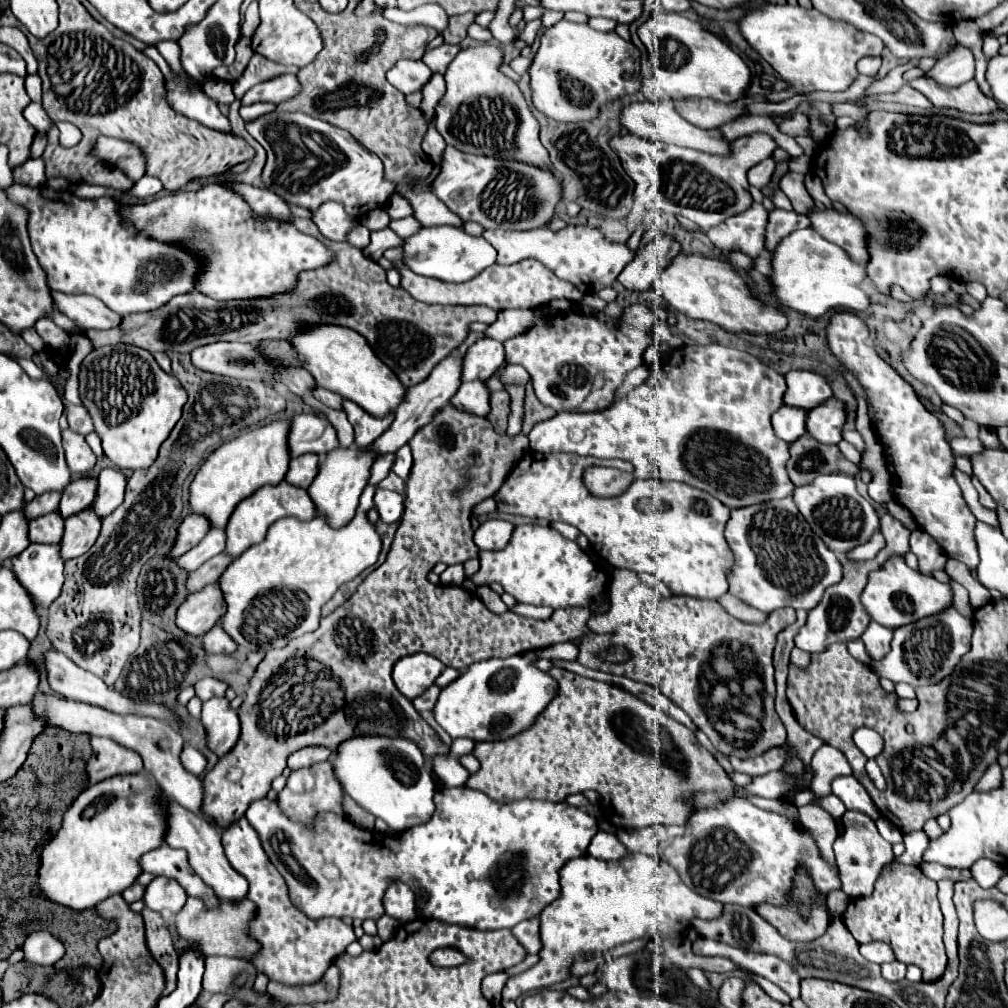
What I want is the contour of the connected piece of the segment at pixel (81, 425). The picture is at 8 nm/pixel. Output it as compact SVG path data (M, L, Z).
M64 396L61 397L61 400L66 407L69 429L75 431L75 433L81 433L81 435L89 435L93 431L93 423L91 423L87 409L70 404Z

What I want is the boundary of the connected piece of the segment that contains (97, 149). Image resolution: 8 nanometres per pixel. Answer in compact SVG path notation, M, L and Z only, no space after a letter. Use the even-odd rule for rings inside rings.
M99 137L91 149L91 155L99 157L99 161L111 167L121 169L131 181L137 181L145 175L143 153L131 143L125 143L113 137Z

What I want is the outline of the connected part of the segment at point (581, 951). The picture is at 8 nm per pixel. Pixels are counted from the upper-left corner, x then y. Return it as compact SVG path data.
M629 853L627 857L619 861L603 861L595 859L591 855L571 859L563 869L559 871L561 875L561 897L549 903L541 915L541 951L539 951L539 963L531 967L529 971L511 977L503 989L503 999L517 999L519 995L531 991L531 989L541 989L549 987L555 983L561 983L571 977L571 965L589 953L597 951L611 951L623 943L635 941L635 939L675 939L683 937L685 931L689 929L693 919L717 919L723 913L723 905L715 903L713 899L707 899L695 891L691 891L677 871L661 859L649 857L649 855L639 855L639 853Z

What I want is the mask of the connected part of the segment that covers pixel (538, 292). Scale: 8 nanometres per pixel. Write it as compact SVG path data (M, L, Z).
M523 259L513 265L491 265L483 269L475 279L467 283L443 283L439 279L423 279L423 275L415 275L415 271L407 271L407 267L395 267L401 275L401 287L411 293L415 299L423 303L439 303L439 305L489 305L497 311L501 309L523 309L537 307L549 303L555 297L565 297L577 301L583 297L571 283L561 281L553 271L547 271L543 263L537 259Z

